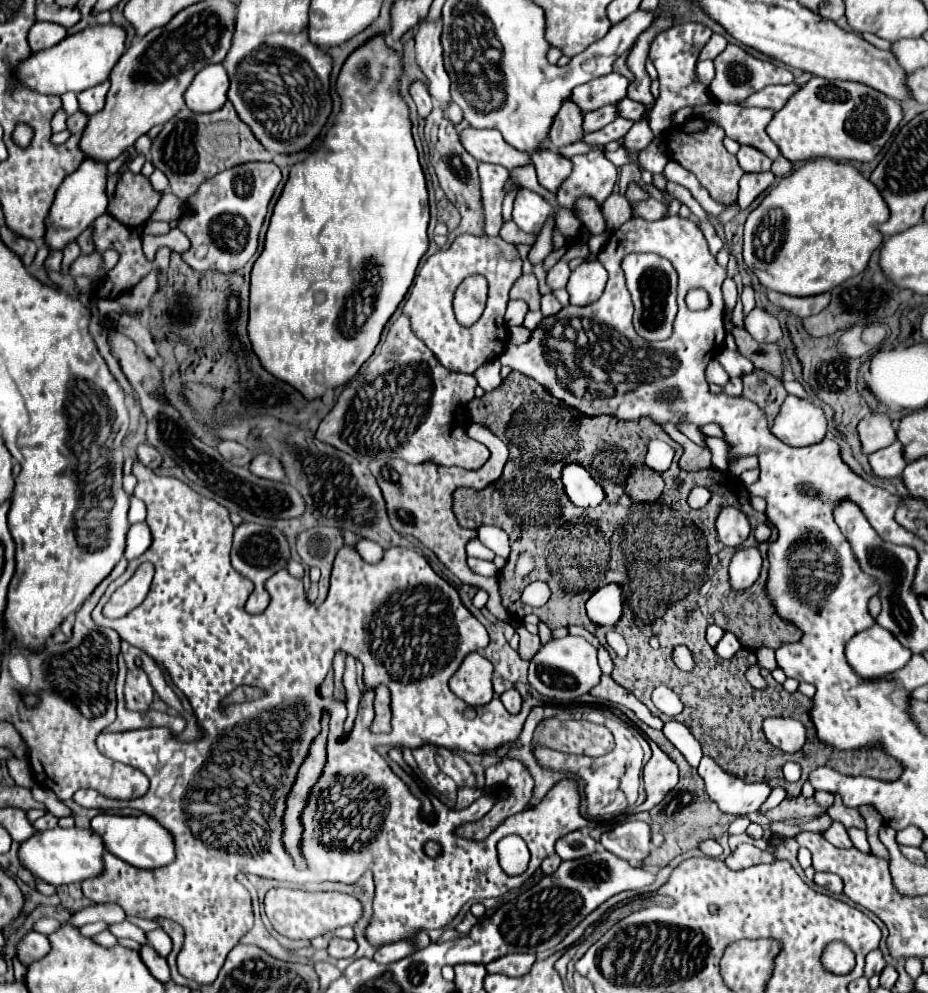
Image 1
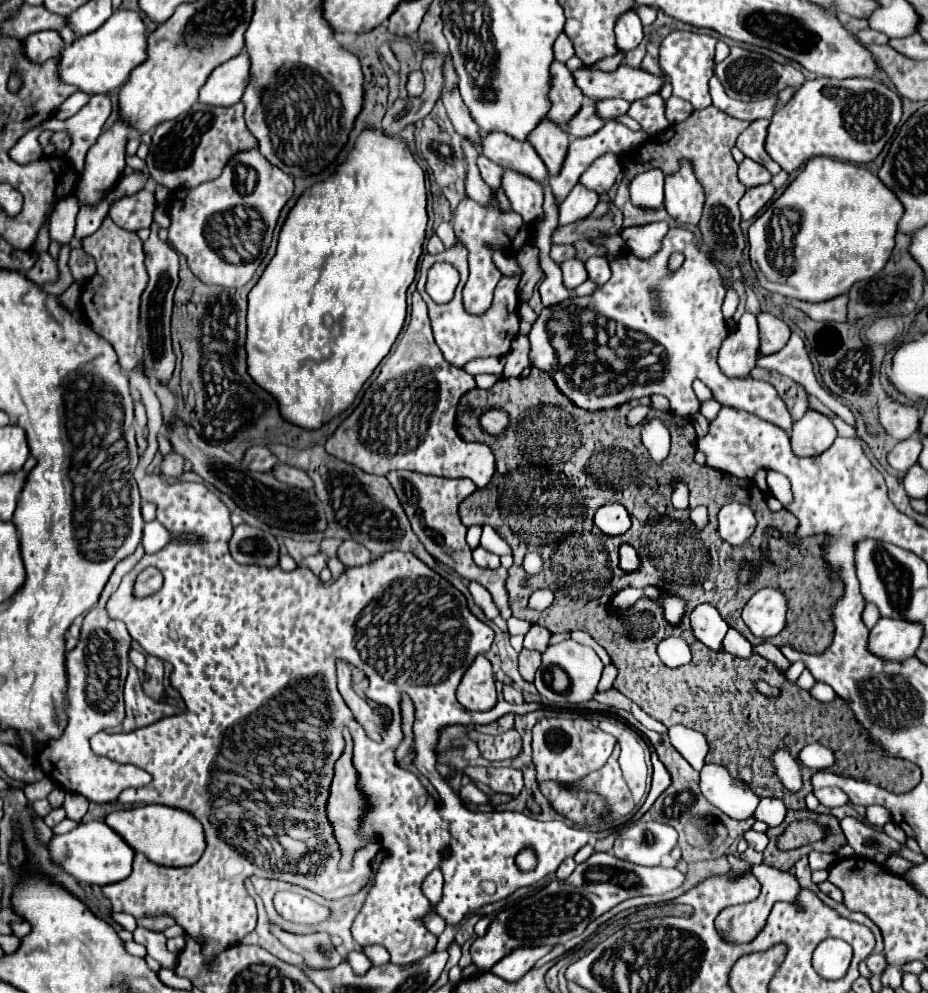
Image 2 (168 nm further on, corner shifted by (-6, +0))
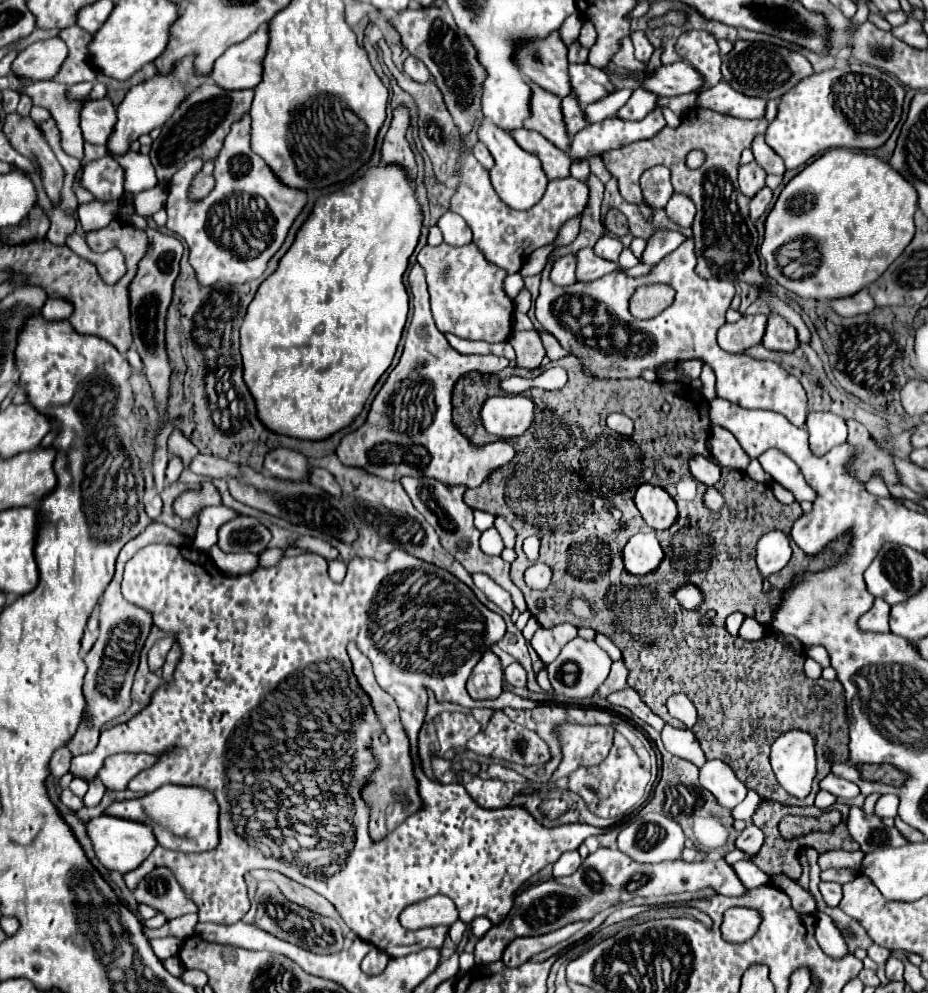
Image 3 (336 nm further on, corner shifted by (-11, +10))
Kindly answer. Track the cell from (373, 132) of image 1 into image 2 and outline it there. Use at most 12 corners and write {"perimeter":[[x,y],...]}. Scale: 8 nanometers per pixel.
{"perimeter":[[361,132],[249,292],[285,422],[345,412],[405,322],[425,174]]}

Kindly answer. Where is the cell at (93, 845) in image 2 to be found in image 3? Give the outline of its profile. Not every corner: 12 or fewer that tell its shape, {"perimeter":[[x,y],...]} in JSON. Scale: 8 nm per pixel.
{"perimeter":[[108,814],[86,822],[106,870],[138,868],[158,844],[150,826]]}

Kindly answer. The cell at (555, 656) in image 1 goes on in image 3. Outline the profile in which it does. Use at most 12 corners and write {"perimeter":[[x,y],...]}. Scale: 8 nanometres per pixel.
{"perimeter":[[576,636],[548,664],[556,694],[588,698],[610,656]]}

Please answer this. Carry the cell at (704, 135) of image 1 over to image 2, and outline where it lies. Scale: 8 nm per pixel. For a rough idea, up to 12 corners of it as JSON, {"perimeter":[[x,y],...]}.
{"perimeter":[[693,110],[623,158],[623,176],[687,158],[705,190],[701,244],[725,272],[745,262],[731,156],[749,122]]}

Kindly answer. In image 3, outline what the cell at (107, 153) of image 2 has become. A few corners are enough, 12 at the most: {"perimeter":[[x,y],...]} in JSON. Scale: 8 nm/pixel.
{"perimeter":[[192,58],[128,90],[106,144],[124,156],[162,126],[196,78]]}

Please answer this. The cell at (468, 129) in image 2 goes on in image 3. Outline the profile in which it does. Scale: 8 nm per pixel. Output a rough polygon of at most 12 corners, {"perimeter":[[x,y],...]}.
{"perimeter":[[482,114],[478,140],[496,162],[494,190],[510,208],[530,210],[548,178]]}

